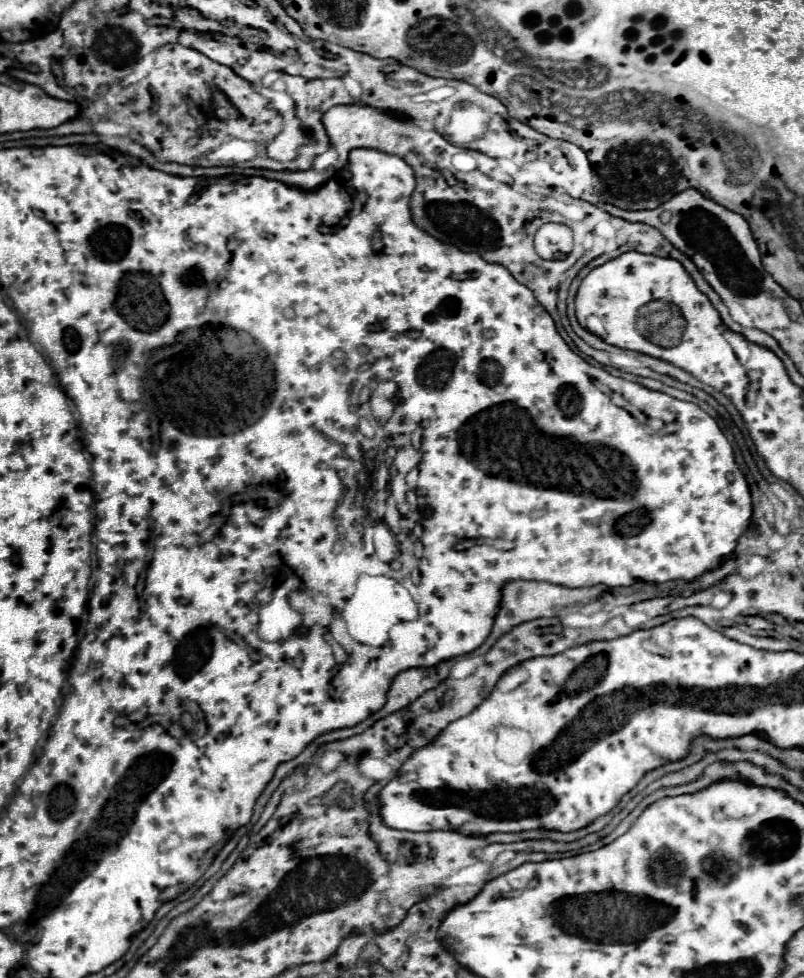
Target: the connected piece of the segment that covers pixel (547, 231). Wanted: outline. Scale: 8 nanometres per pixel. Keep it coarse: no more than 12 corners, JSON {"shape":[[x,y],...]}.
{"shape":[[561,223],[539,229],[545,249],[559,249],[565,259],[573,249],[573,233]]}

